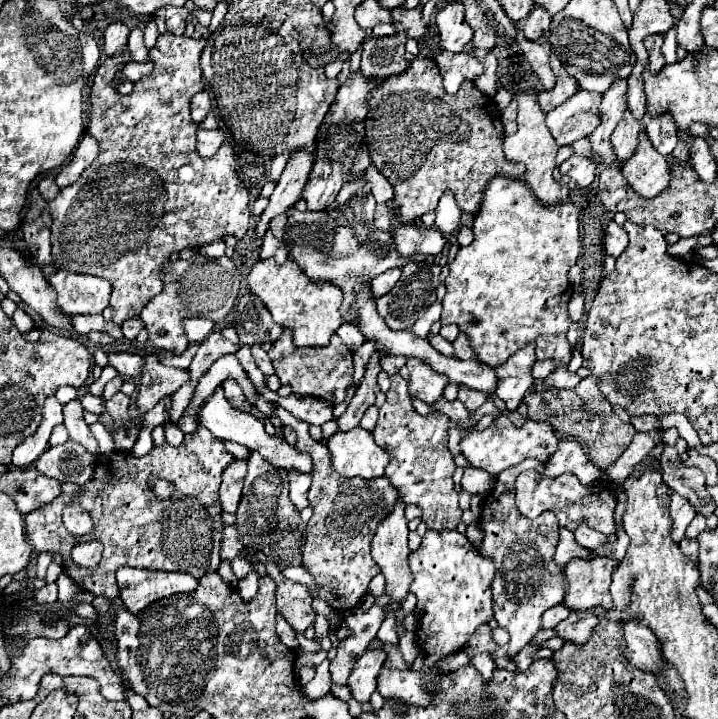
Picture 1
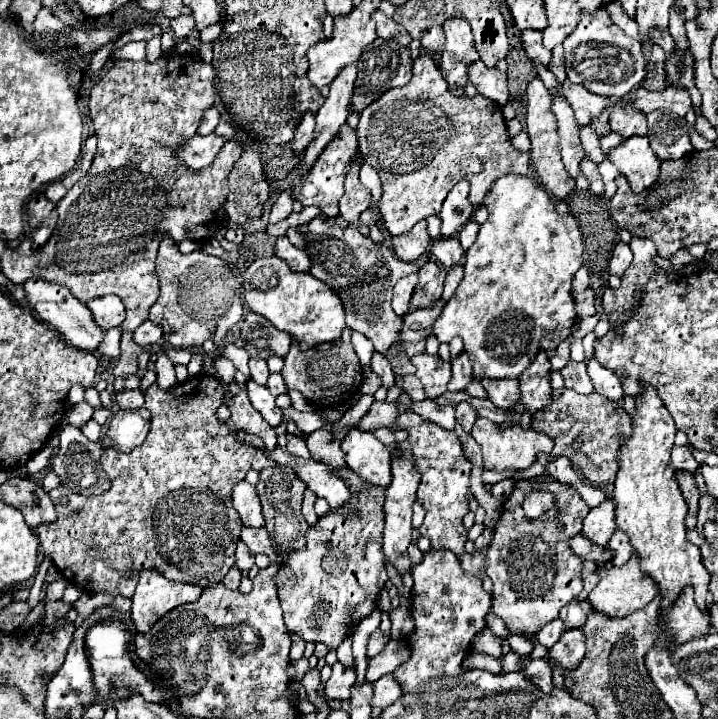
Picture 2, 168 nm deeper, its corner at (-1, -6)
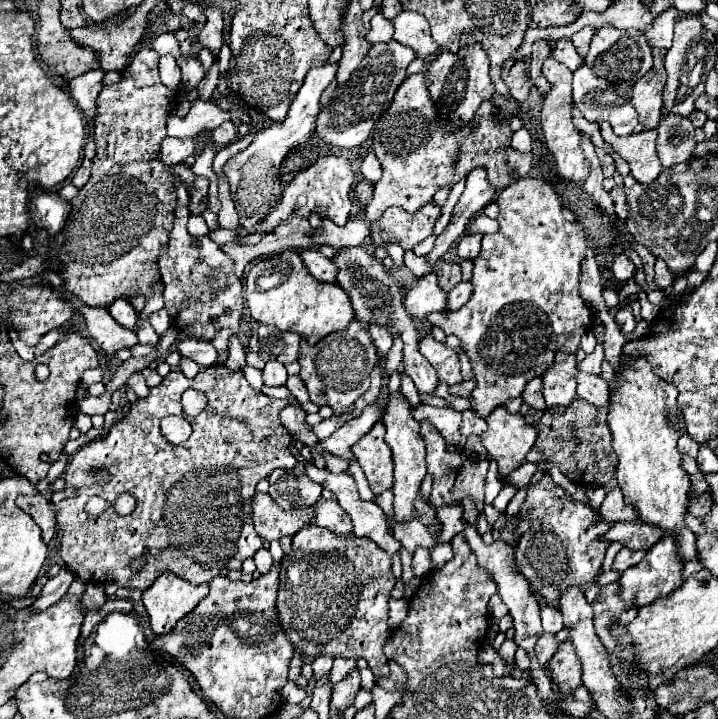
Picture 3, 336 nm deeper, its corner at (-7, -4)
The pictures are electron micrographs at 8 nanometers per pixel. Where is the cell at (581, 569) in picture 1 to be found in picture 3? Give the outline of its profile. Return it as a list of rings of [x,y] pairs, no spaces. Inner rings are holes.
[[[666,535],[646,551],[646,557],[638,565],[628,567],[620,575],[620,579],[618,579],[620,593],[618,595],[624,601],[634,603],[636,607],[644,607],[662,595],[670,595],[676,587],[682,585],[682,567],[684,567],[684,563],[680,563],[680,559],[676,559],[676,545]]]

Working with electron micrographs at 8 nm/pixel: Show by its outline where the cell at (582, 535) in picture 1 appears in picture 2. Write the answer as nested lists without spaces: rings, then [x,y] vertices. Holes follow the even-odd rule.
[[[606,499],[598,507],[590,509],[588,517],[584,519],[582,535],[594,541],[596,545],[608,545],[610,537],[614,535],[616,523],[614,523],[614,501]]]

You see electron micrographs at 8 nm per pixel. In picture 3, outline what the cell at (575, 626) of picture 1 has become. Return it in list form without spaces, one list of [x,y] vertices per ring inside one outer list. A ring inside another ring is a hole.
[[[572,641],[560,643],[558,651],[550,659],[548,671],[552,671],[552,679],[556,679],[556,683],[560,683],[560,687],[564,687],[564,691],[574,691],[582,683],[582,679],[580,679],[582,663],[574,651]]]

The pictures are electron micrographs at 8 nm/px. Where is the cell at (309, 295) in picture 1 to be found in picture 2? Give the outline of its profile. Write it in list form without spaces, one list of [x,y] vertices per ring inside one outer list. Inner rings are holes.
[[[276,255],[260,257],[246,269],[244,299],[250,311],[266,317],[278,331],[292,335],[300,343],[300,349],[310,349],[318,343],[334,341],[346,327],[344,305],[334,289],[330,289],[310,273],[290,271],[286,261]]]

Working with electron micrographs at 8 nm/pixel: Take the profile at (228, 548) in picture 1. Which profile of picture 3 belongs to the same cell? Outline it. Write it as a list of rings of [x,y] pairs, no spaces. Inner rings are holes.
[[[258,549],[254,555],[254,563],[256,563],[256,569],[260,573],[268,573],[272,567],[272,557],[270,557],[268,549]]]

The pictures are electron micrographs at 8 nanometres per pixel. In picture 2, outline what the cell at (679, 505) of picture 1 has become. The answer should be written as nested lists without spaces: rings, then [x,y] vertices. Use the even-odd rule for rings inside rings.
[[[678,471],[676,473],[676,481],[682,489],[682,495],[688,503],[688,515],[686,515],[686,527],[694,529],[696,527],[696,513],[698,513],[698,499],[700,499],[700,491],[696,487],[694,475],[688,471]]]

